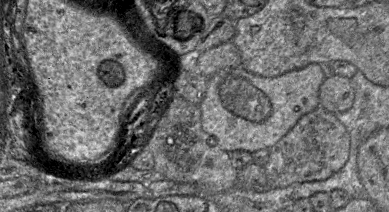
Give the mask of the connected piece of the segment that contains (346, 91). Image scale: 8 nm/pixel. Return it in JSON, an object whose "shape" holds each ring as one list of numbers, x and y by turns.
{"shape":[[328,74,319,87,319,106,331,113,348,110,354,100,354,89,349,78]]}

